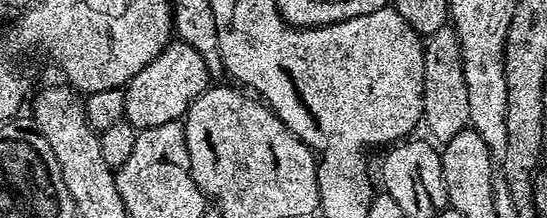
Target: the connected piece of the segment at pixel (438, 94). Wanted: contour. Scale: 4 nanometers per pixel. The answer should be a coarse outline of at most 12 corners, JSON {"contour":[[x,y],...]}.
{"contour":[[456,29],[424,40],[423,127],[433,141],[469,127]]}

